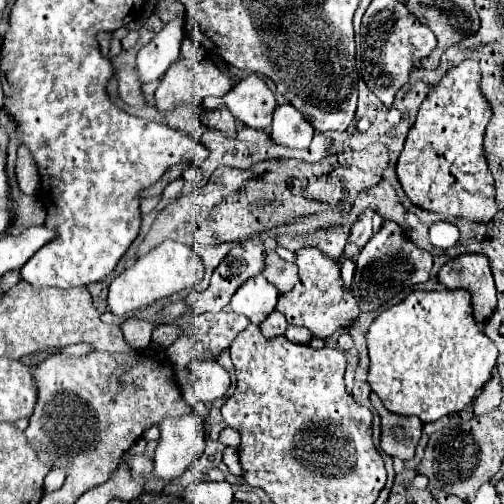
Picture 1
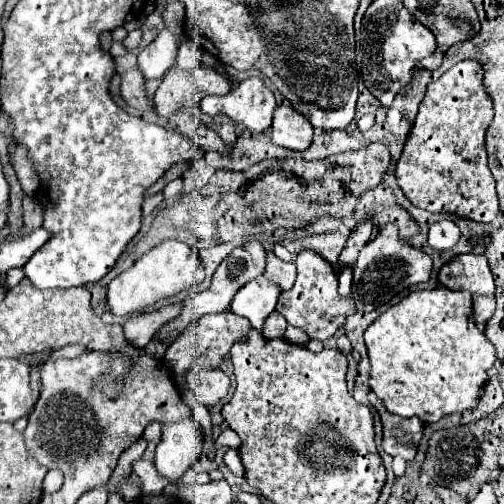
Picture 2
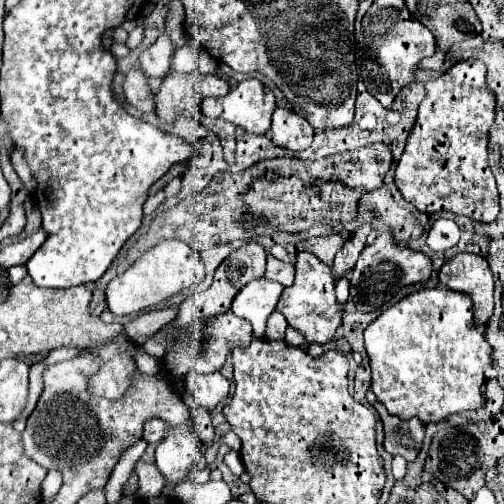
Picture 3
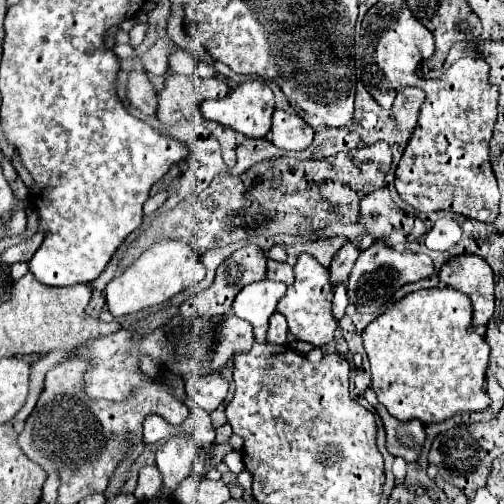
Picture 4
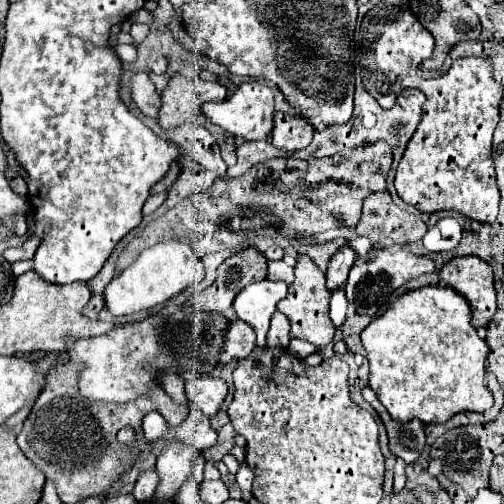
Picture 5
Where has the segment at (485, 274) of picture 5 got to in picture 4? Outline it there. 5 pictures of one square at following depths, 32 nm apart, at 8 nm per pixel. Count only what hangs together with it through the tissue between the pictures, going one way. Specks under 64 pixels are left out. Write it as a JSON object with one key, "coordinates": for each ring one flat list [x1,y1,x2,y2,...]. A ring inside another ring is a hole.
{"coordinates":[[460,254,442,266,438,276,440,276,440,282,446,284,448,288,460,290,466,296,470,296,472,310,474,310,474,318,472,318,474,326,484,326,492,318,494,314,494,276,492,276,492,268,488,266,484,258,474,256,474,254]]}

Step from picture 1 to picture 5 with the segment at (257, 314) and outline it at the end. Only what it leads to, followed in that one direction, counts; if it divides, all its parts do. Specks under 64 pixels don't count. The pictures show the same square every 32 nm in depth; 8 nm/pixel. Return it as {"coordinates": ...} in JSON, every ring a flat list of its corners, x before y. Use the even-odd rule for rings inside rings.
{"coordinates":[[252,282,234,300,234,310,240,320,248,322,256,330,258,346,266,344,268,322,276,312,276,304,286,296,288,286,284,282]]}

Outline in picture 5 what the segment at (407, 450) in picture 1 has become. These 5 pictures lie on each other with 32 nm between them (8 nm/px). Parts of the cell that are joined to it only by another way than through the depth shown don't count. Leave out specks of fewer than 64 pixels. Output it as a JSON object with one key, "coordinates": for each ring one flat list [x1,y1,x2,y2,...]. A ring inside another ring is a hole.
{"coordinates":[[370,388,362,390,364,400,378,412,382,418,386,432,388,432,388,442,390,442,390,452,398,458,402,458,406,464,416,462,418,456,422,454,422,448,426,444,426,434,424,434,424,424,420,420,410,420,410,422,398,422,392,420,386,412,386,408,380,404,376,394]]}

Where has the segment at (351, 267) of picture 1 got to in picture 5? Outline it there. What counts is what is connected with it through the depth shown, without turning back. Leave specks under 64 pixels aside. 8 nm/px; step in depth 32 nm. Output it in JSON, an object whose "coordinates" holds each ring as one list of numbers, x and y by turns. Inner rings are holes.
{"coordinates":[[344,286,342,288,336,288,332,292,332,300,330,300,330,316,332,316,332,322,340,328,344,318,346,318,346,306,348,306,348,300,346,300,346,294,344,294]]}

